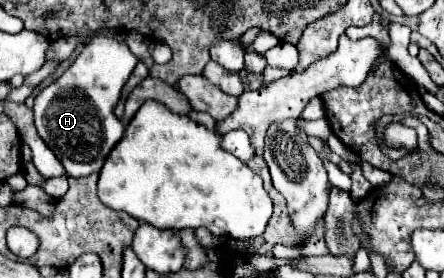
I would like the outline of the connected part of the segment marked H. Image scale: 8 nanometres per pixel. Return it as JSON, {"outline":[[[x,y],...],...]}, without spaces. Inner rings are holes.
{"outline":[[[92,36],[68,70],[36,96],[36,130],[56,158],[60,158],[68,176],[80,178],[98,172],[112,148],[120,142],[124,126],[114,116],[114,106],[136,62],[138,58],[128,50],[126,42],[110,36]]]}

